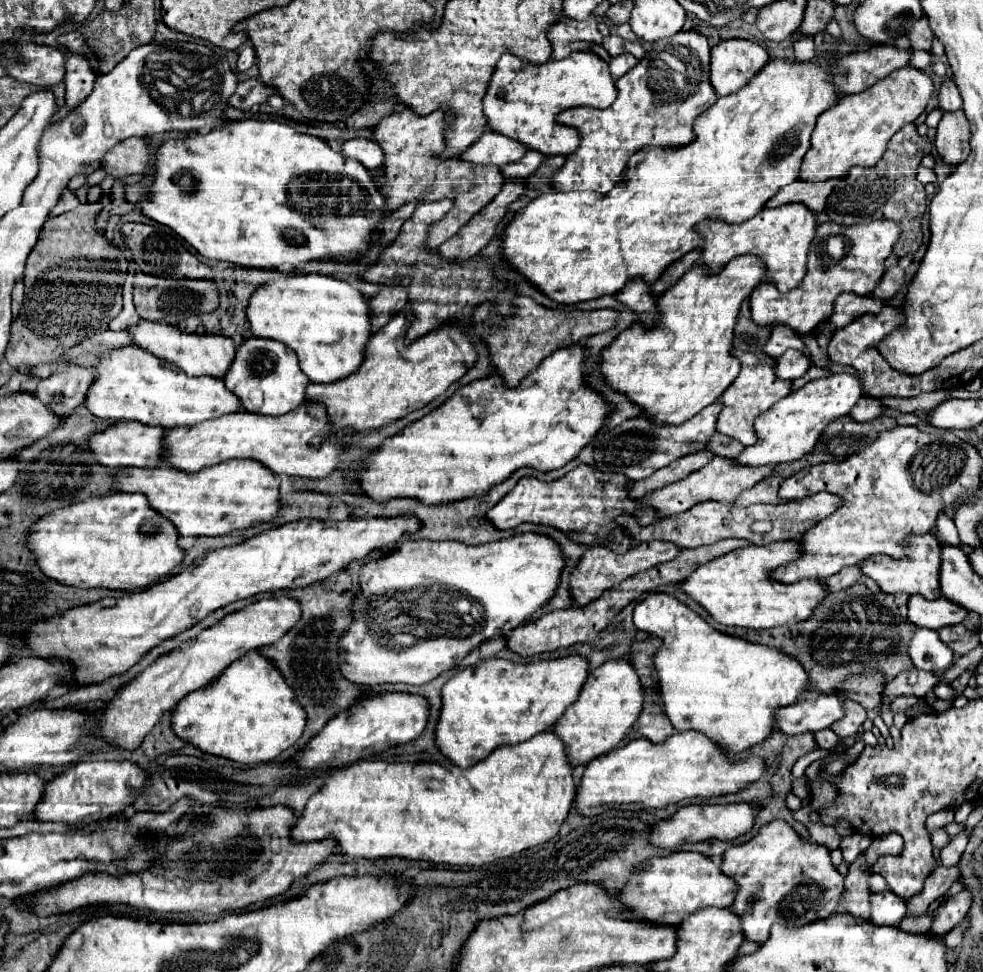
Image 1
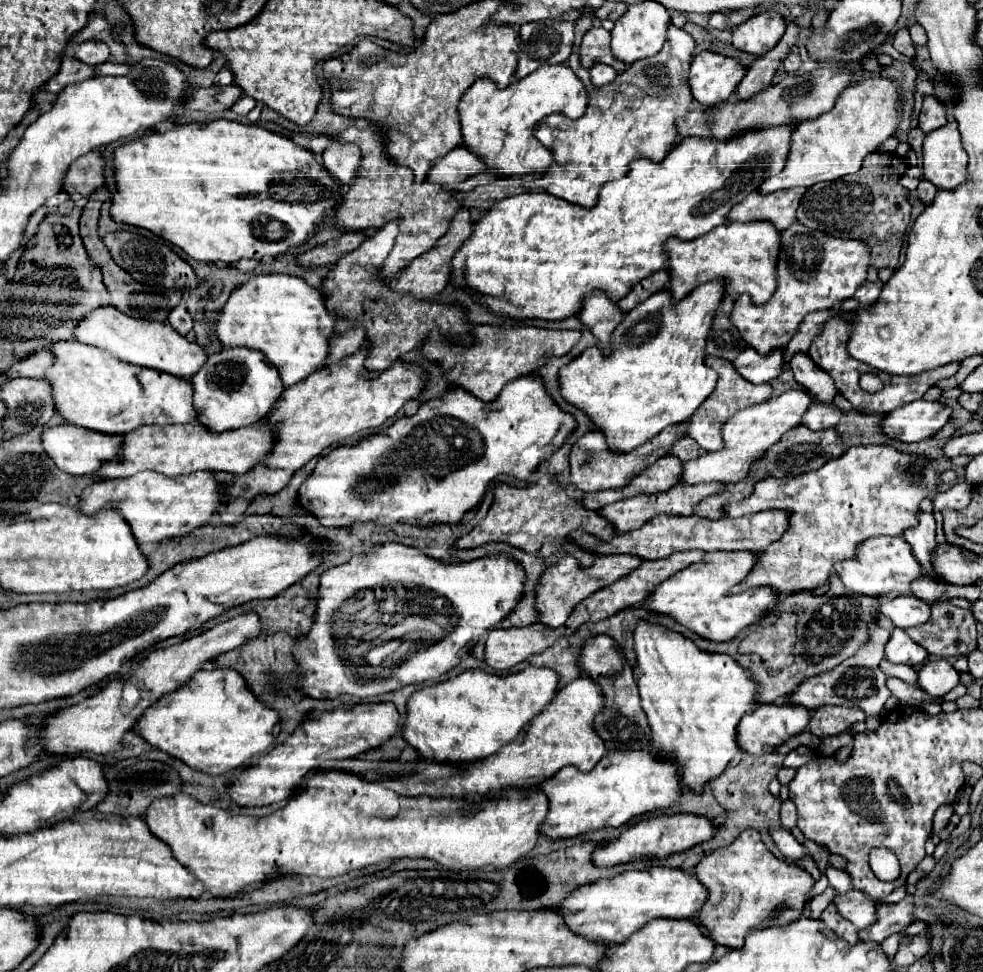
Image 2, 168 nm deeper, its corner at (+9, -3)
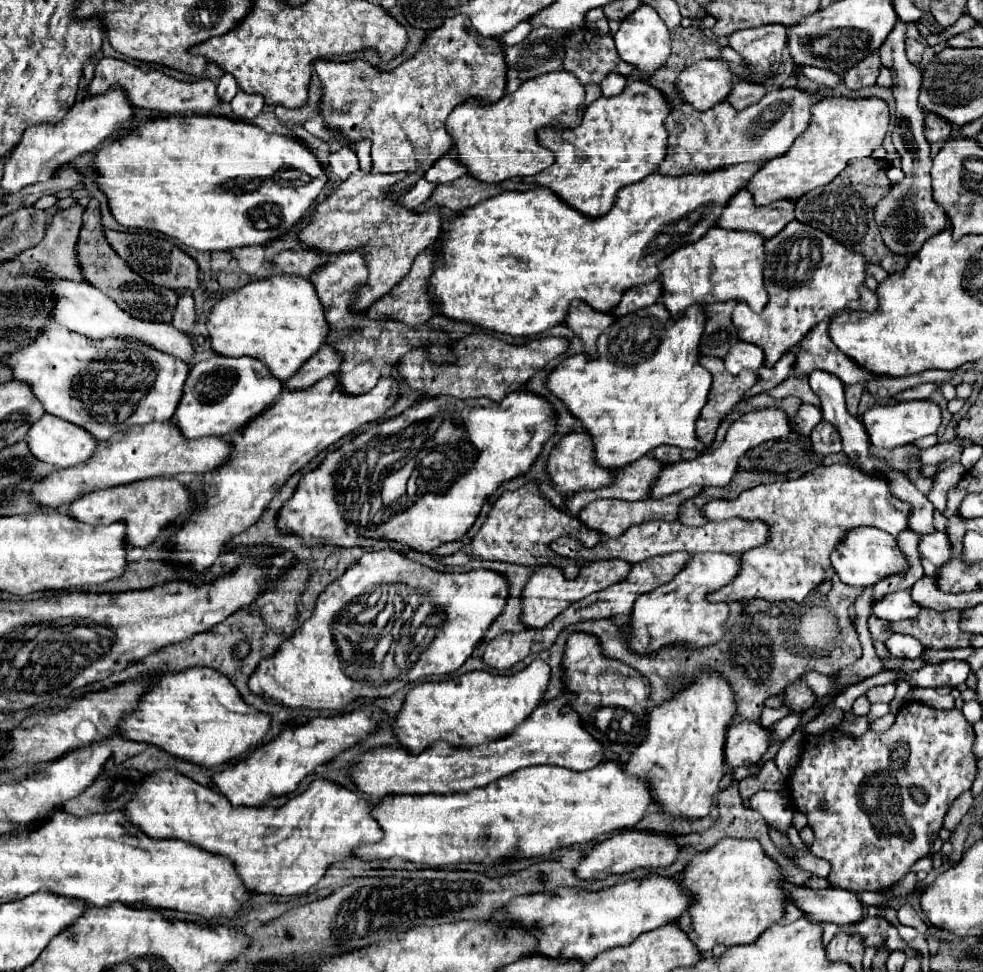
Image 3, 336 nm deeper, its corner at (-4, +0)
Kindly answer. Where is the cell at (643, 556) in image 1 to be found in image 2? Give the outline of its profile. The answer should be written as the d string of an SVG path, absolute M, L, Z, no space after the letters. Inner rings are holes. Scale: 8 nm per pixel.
M628 554L598 556L596 562L588 570L580 568L576 558L572 558L572 556L566 556L562 560L558 560L556 564L550 564L542 572L542 576L540 576L538 584L536 584L536 612L540 612L540 622L544 622L548 628L562 626L580 600L584 600L586 596L594 594L596 590L600 590L604 586L610 586L612 582L626 576L628 572L638 568L640 564L642 564L640 558L628 556Z

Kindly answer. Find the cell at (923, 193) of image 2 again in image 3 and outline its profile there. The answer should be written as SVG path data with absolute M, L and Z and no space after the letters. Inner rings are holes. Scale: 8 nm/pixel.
M897 21L897 29L885 39L885 45L879 49L881 63L893 71L893 95L897 101L897 125L893 127L893 145L901 153L901 167L905 179L895 183L889 197L877 203L875 217L881 225L881 235L885 245L901 255L915 255L923 241L929 235L935 235L945 229L947 215L945 209L933 199L931 189L931 157L929 143L925 141L925 111L919 109L919 89L921 89L921 71L905 57L905 23Z

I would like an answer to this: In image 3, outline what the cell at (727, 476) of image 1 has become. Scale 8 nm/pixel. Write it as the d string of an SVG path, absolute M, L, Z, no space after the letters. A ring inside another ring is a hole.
M689 487L689 489L683 489L679 493L673 493L673 495L667 495L667 497L661 497L661 499L643 499L643 501L621 501L621 499L597 499L593 503L589 503L581 513L579 513L579 519L587 525L587 527L593 527L597 531L601 531L603 535L609 535L609 537L619 537L621 533L625 533L629 527L633 525L639 525L639 523L645 523L645 521L651 521L651 519L665 519L665 521L677 521L677 513L679 513L679 507L683 501L699 495L703 489L701 487Z

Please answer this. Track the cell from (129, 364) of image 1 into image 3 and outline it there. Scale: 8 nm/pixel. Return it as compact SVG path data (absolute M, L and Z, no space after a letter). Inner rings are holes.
M57 323L47 325L37 335L37 341L33 341L33 345L27 345L25 349L11 353L9 357L5 357L3 363L9 363L15 379L27 381L33 387L33 391L37 393L37 399L45 405L47 413L87 429L97 441L111 439L113 433L117 433L119 427L123 425L129 427L129 425L143 425L153 421L159 421L159 423L171 421L183 397L183 385L189 375L187 363L175 357L165 357L165 353L157 353L155 349L149 349L139 341L129 341L129 339L93 341L65 327L59 327ZM107 415L115 423L107 423Z

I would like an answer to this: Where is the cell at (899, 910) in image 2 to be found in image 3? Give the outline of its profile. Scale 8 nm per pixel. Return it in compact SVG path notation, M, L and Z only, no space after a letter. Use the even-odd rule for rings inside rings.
M865 917L865 921L859 921L857 925L849 927L853 929L853 933L861 933L861 937L865 937L865 947L881 947L887 939L887 931L893 925L883 917Z

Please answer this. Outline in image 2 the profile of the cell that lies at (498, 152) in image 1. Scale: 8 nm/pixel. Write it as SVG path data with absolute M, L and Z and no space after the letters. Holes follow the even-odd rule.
M458 146L452 152L448 152L444 158L440 158L432 164L426 180L432 184L454 184L454 182L462 182L474 174L480 174L484 170L486 170L486 166L478 156L468 152L464 146Z

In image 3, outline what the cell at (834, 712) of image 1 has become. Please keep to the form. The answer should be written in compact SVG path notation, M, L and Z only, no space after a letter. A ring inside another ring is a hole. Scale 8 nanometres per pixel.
M735 719L733 725L729 725L725 761L729 761L729 767L755 765L767 753L771 743L773 743L771 729L763 727L759 719L755 721Z

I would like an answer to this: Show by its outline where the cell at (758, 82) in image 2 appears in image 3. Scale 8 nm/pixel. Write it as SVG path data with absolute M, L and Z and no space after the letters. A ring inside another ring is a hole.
M739 79L739 83L733 85L733 93L729 93L729 103L735 109L745 109L753 103L759 103L761 97L765 97L767 93L767 85L765 83L755 83L755 81L747 81L747 79Z

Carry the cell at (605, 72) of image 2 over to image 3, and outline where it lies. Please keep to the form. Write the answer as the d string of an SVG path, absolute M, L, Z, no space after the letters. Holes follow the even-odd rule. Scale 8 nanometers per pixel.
M609 73L609 77L605 77L605 81L601 81L601 91L605 97L613 97L613 95L619 95L623 91L627 83L627 77L625 75L619 75L619 73Z

